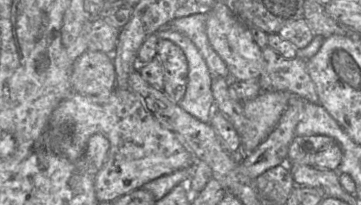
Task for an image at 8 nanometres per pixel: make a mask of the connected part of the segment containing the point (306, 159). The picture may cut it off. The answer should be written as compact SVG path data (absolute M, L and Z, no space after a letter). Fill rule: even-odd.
M326 135L295 136L287 155L287 165L307 165L319 170L338 169L343 153L335 139Z

